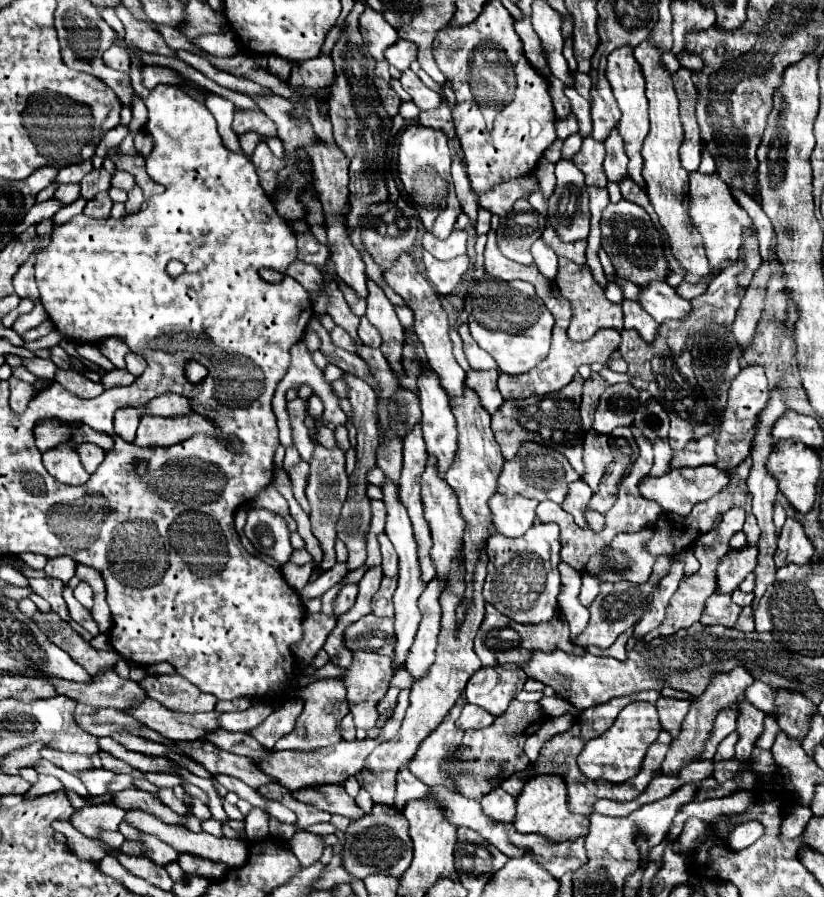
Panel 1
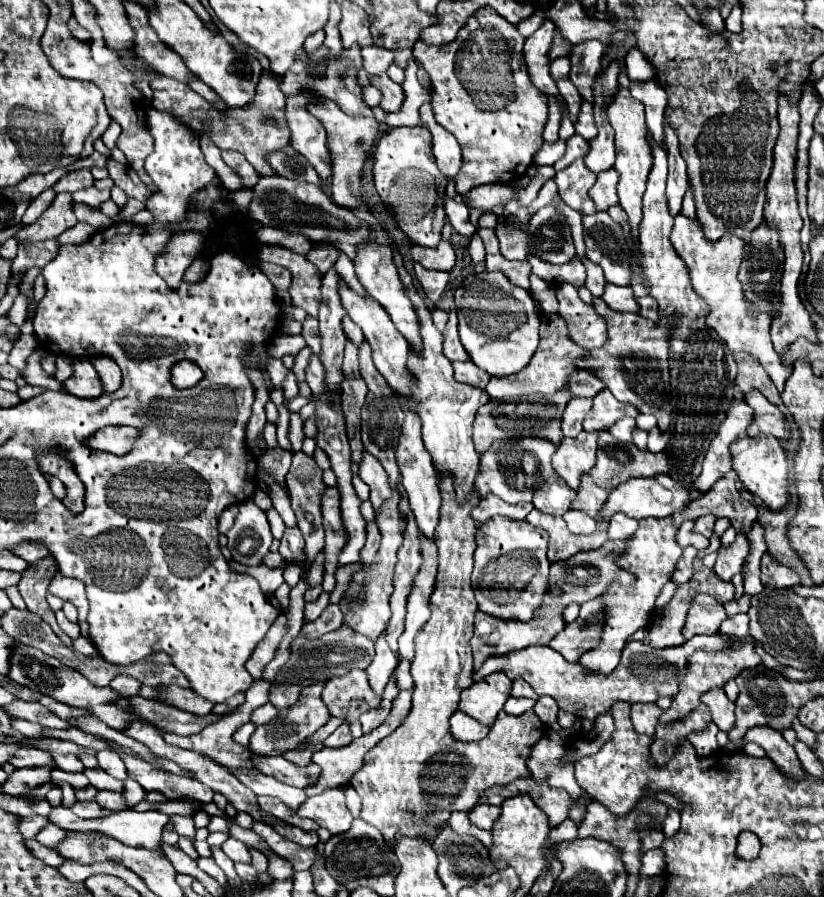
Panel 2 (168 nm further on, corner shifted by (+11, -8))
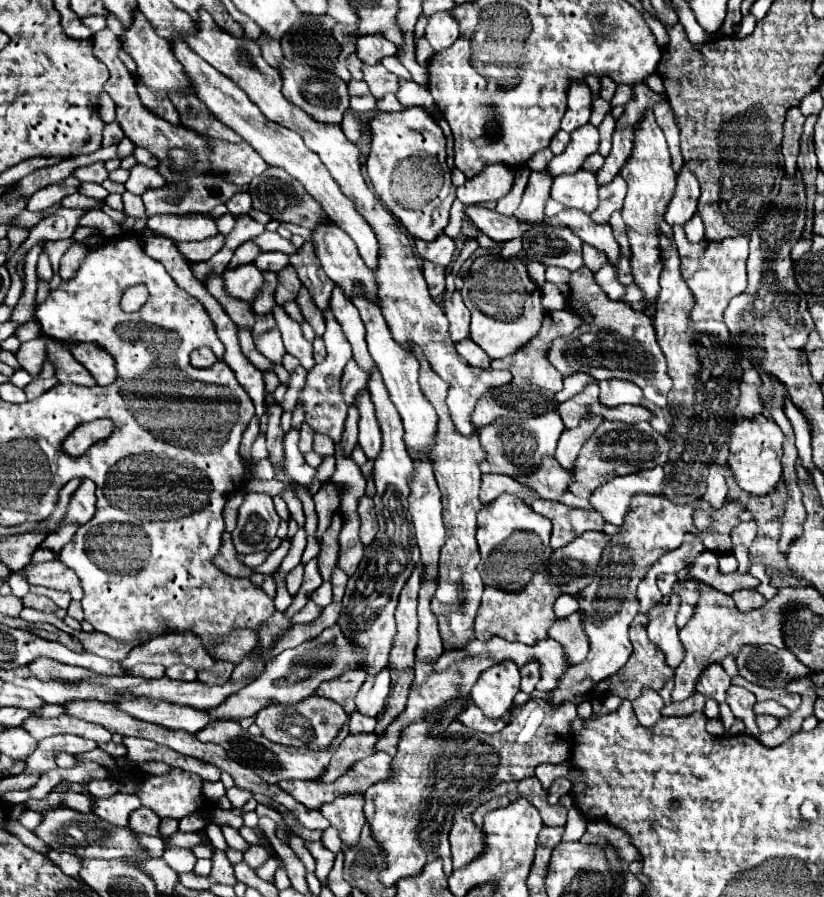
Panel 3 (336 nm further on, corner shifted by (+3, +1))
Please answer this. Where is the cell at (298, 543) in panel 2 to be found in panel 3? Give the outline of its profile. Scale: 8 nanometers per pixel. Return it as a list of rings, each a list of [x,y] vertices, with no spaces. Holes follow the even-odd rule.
[[[282,540],[282,542],[284,542],[284,550],[272,551],[268,559],[263,564],[254,568],[254,572],[256,572],[256,574],[270,576],[276,571],[282,560],[284,560],[284,556],[286,556],[286,554],[288,554],[288,550],[290,550],[290,542],[288,542],[288,540]]]

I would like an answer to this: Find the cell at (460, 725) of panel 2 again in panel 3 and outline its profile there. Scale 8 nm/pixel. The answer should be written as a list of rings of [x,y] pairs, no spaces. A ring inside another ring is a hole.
[[[468,704],[468,708],[458,716],[458,720],[460,720],[464,726],[474,728],[474,730],[484,732],[484,734],[496,734],[496,732],[500,732],[500,730],[506,726],[502,720],[486,718],[476,704]]]

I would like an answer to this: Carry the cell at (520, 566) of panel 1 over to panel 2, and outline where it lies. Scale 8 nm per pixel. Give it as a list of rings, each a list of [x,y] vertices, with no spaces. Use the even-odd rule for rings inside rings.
[[[494,517],[494,521],[486,521],[486,525],[478,527],[476,543],[472,587],[478,609],[504,621],[530,621],[534,611],[542,605],[550,571],[546,531],[528,521]]]

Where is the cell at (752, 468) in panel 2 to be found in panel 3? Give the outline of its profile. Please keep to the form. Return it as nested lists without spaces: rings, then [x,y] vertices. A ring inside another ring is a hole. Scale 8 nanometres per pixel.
[[[758,414],[754,418],[736,418],[730,438],[730,454],[728,454],[728,466],[734,472],[736,484],[752,494],[752,496],[764,496],[776,488],[776,484],[782,480],[782,440],[784,434],[776,426],[774,420]]]

